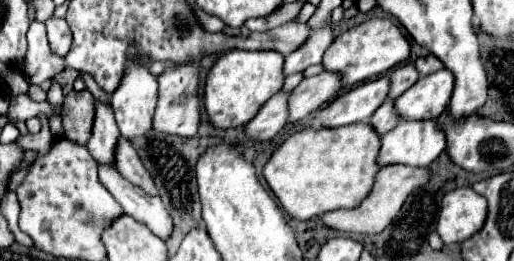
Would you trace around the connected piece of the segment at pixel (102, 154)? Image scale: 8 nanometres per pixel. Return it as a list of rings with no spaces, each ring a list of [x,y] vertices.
[[[95,101],[95,117],[91,137],[87,141],[89,153],[99,163],[113,165],[113,149],[119,137],[119,129],[113,117],[111,103]]]

